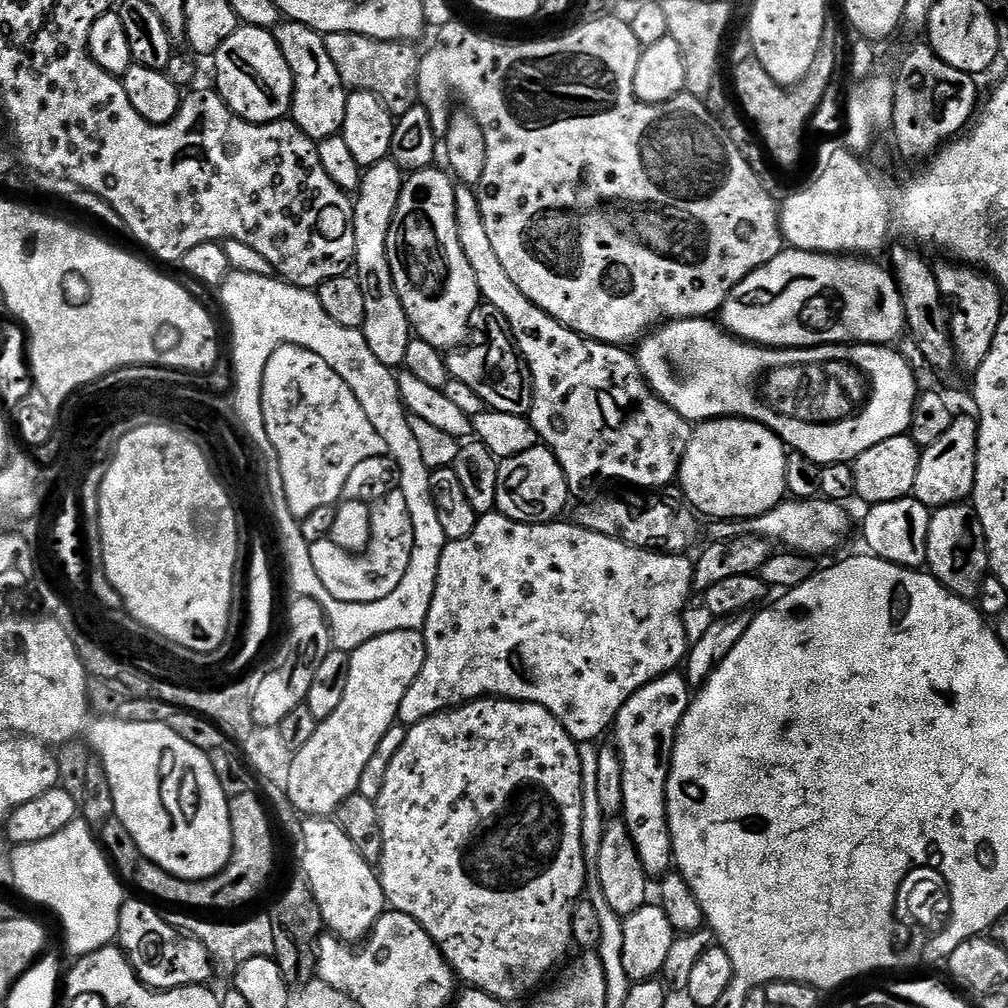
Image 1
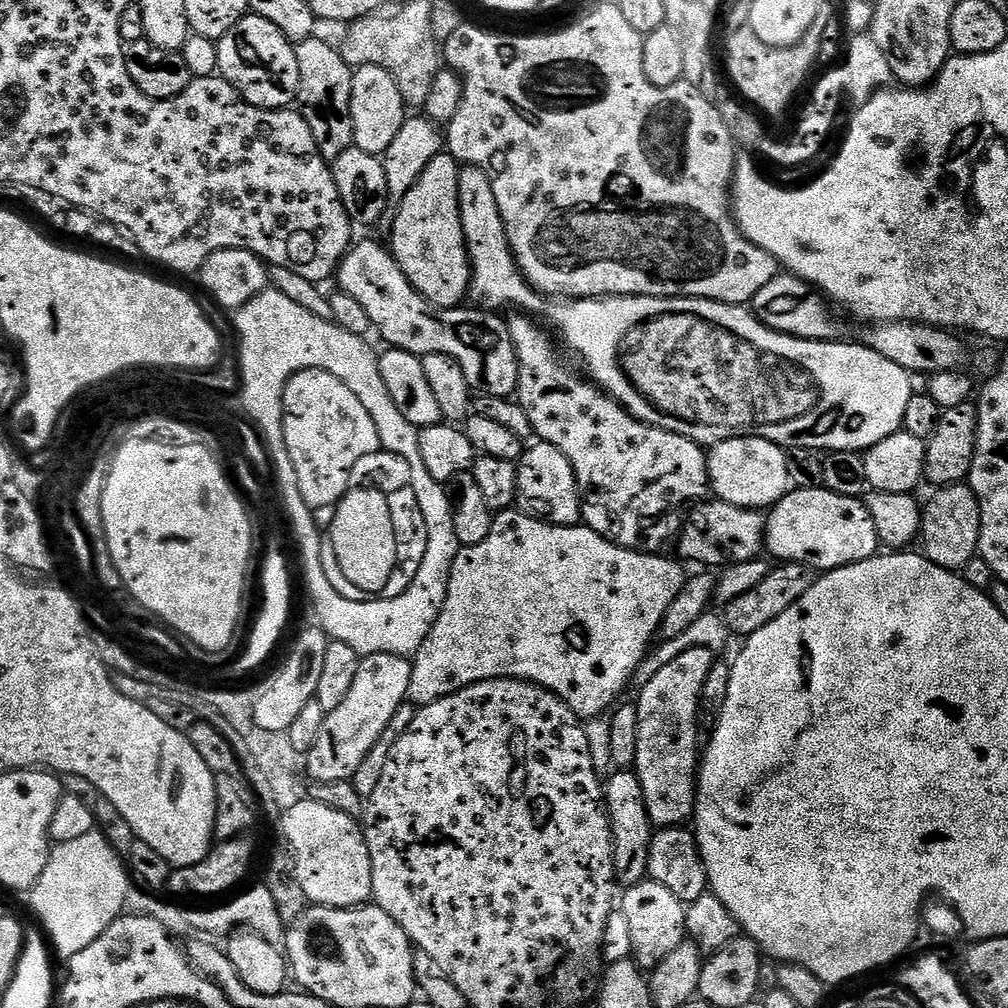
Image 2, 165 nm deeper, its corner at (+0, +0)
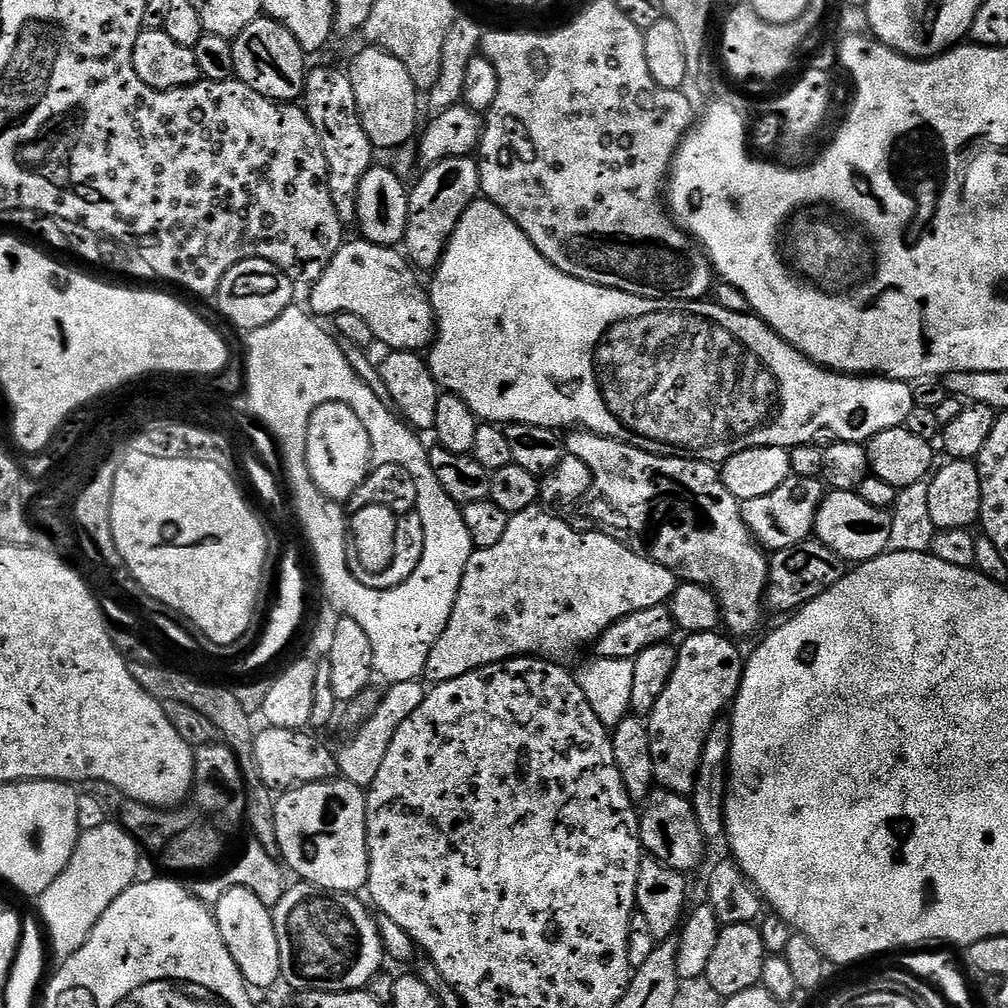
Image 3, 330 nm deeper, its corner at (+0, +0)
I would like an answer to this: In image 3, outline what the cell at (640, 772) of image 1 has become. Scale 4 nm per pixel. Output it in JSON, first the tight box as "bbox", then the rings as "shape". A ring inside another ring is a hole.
{"bbox":[646,631,746,797],"shape":[[[719,631],[694,632],[683,637],[684,645],[679,645],[676,653],[674,674],[670,674],[670,682],[666,682],[666,690],[662,690],[658,702],[654,702],[654,710],[646,718],[650,754],[654,758],[656,784],[663,791],[676,792],[679,796],[687,797],[696,785],[696,771],[708,735],[712,733],[712,727],[721,719],[720,711],[724,707],[725,711],[735,701],[744,677],[746,660],[743,655],[740,657],[740,652],[736,649],[737,641],[727,635],[724,635],[725,637],[720,635]]]}

